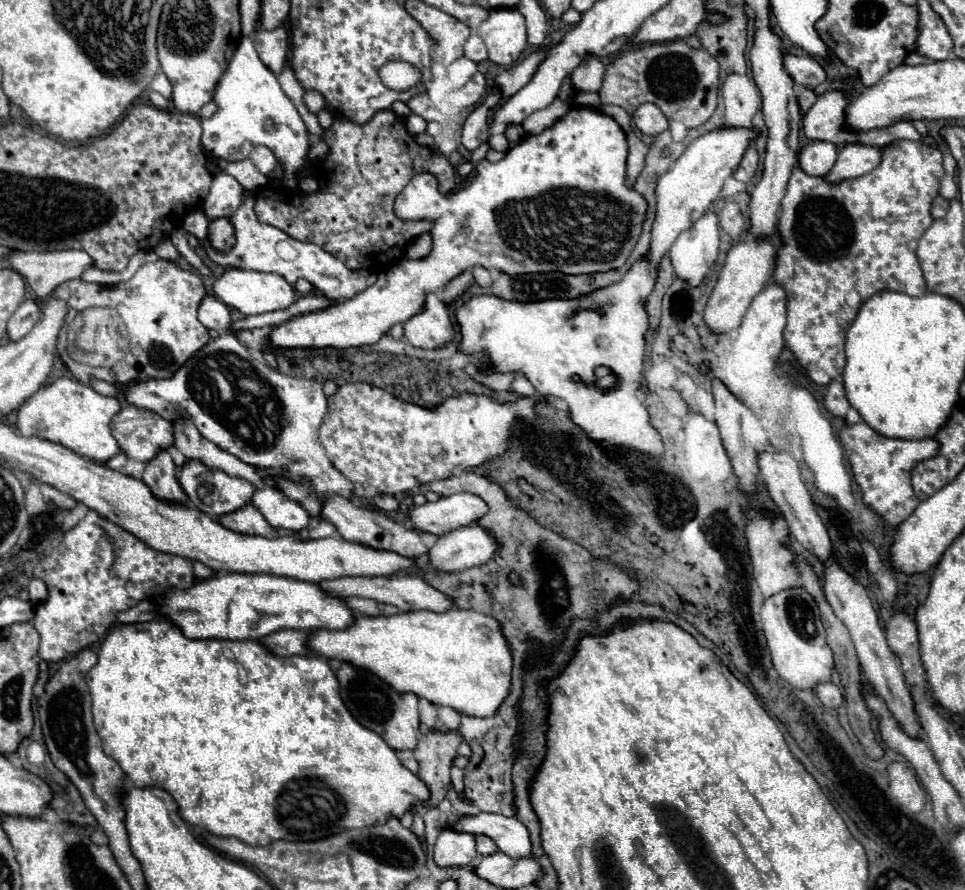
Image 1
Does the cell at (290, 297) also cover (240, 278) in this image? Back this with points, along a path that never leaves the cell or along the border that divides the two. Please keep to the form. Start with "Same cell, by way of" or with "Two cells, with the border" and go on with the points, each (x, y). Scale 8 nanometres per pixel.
Same cell, by way of (265, 290)

